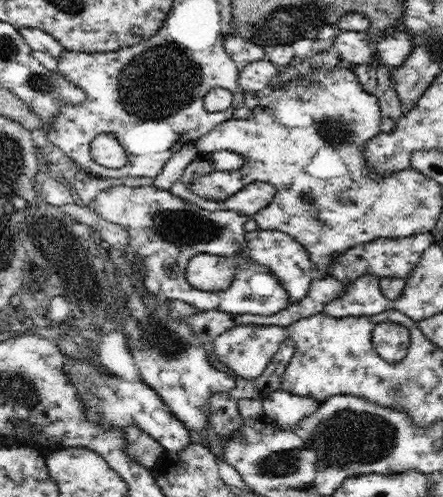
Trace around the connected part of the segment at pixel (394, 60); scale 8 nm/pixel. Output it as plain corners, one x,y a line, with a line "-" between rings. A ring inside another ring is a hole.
398,30
386,34
376,44
379,61
389,68
403,64
413,50
413,38
409,37
409,33

